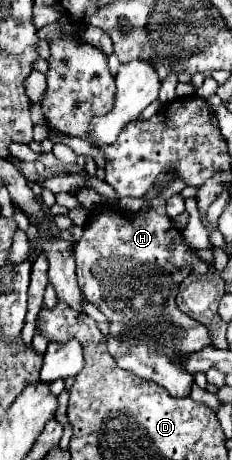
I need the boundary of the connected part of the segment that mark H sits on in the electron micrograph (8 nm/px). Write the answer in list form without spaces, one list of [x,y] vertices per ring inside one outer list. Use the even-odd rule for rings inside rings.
[[[152,199],[146,213],[122,213],[118,209],[94,211],[88,217],[90,223],[84,227],[82,239],[74,243],[76,275],[86,299],[96,305],[108,319],[110,333],[106,345],[118,367],[128,369],[138,377],[148,377],[150,381],[162,385],[172,397],[190,397],[194,373],[186,371],[176,355],[204,349],[212,345],[212,339],[206,325],[188,317],[176,305],[176,291],[180,281],[192,273],[194,263],[200,263],[200,259],[192,255],[192,249],[186,245],[172,219],[164,213],[164,203],[164,199]]]

